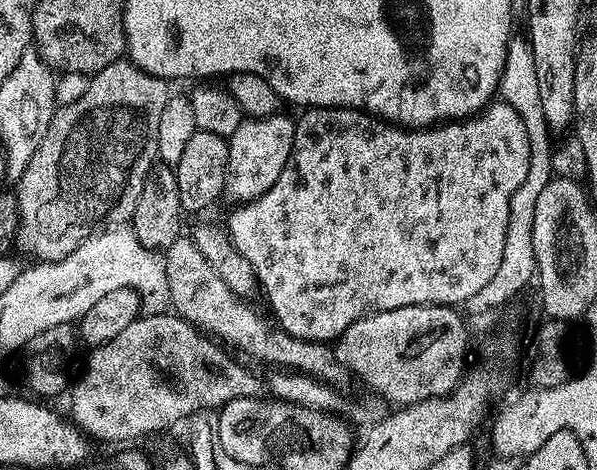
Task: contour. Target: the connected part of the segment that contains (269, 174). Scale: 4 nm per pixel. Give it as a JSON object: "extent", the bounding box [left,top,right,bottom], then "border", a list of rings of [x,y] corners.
{"extent":[223,111,294,203],"border":[[[281,111],[265,116],[254,116],[243,119],[239,127],[227,138],[229,145],[229,167],[225,170],[223,182],[224,196],[229,196],[233,203],[252,201],[279,179],[279,171],[283,169],[289,158],[293,145],[294,118],[284,117]]]}

